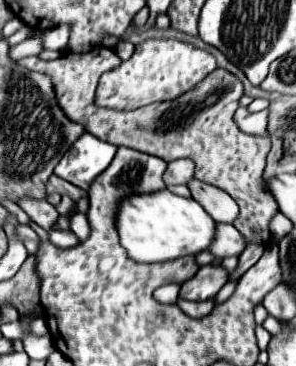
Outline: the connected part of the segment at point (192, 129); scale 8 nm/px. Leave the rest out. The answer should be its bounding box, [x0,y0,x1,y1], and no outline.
[17,46,277,244]

